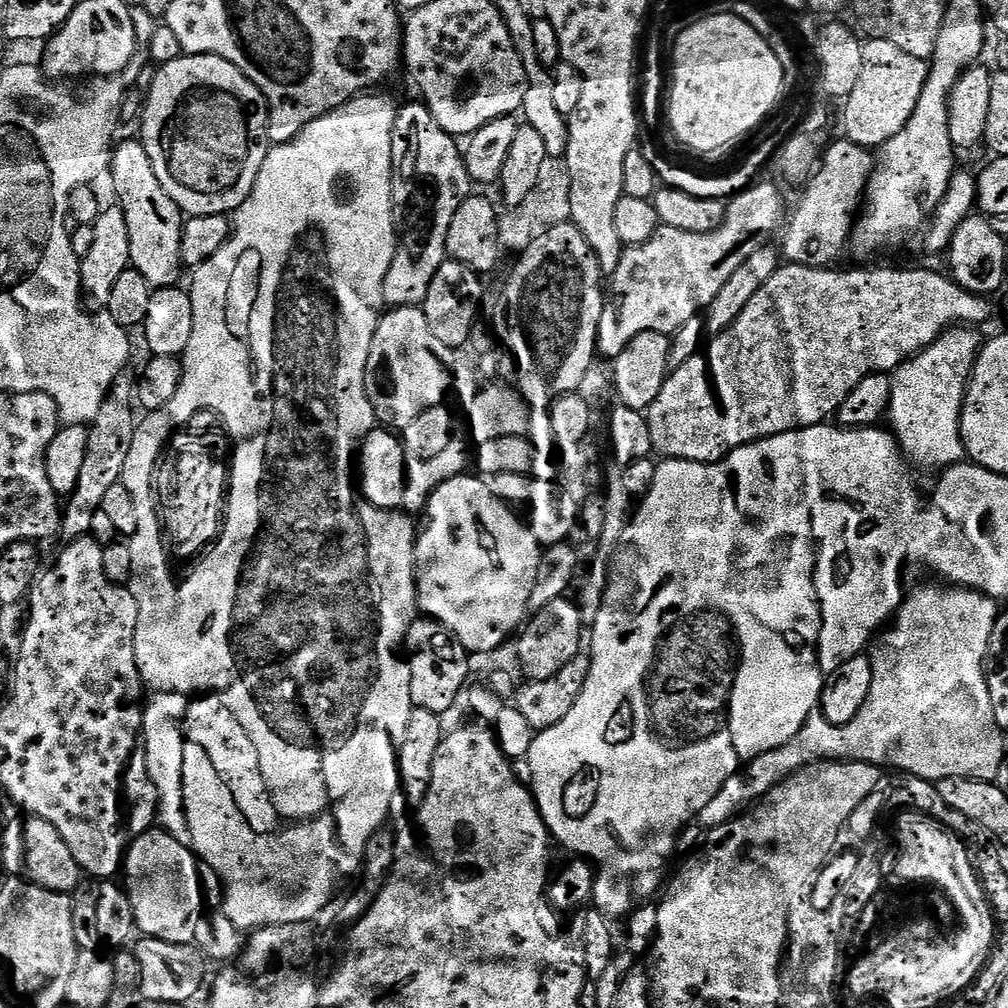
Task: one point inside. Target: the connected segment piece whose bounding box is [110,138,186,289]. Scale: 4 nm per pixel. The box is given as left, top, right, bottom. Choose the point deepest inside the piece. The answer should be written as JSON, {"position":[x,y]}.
{"position":[156,224]}

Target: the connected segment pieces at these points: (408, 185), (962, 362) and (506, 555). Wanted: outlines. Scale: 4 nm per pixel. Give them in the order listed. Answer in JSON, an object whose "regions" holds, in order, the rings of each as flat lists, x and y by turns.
{"regions":[[[417,102,405,108,403,105,397,111,392,135,392,209,398,243,382,286,384,303,389,309,421,307,426,294,430,294,434,274,449,259,446,234,450,234,450,221,458,214,458,206,474,192,461,145,456,144,457,137,438,126,427,104]],[[953,326,929,348,923,348,917,356,904,361,891,373,890,428,913,465,943,470,965,459,960,428,964,400,968,397,968,382,982,349,982,339,976,332,979,331,972,326]],[[472,475,455,476,442,482,429,498,428,521,424,528,422,524,416,542,416,586,423,615,445,624,469,654,476,654,502,647,508,635,525,623,530,612,530,594,538,582,542,545,534,538,531,527,523,519,520,521,512,513,515,511,479,475]]]}

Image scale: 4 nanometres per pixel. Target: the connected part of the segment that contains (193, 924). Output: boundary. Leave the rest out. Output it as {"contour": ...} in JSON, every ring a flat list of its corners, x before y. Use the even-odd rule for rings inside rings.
{"contour":[[153,826,143,832,129,846,122,865,122,876,128,879,126,887,136,911,137,929,154,940,195,945,198,922,206,915,203,871,200,857,163,827]]}

